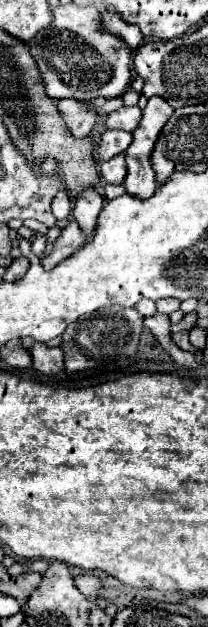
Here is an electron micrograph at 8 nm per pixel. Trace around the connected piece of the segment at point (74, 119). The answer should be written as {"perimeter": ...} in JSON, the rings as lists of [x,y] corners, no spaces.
{"perimeter":[[[60,99],[58,105],[60,105],[60,111],[64,115],[64,121],[70,127],[70,131],[72,131],[74,137],[86,137],[92,131],[94,123],[98,121],[96,109],[92,109],[84,101]]]}

